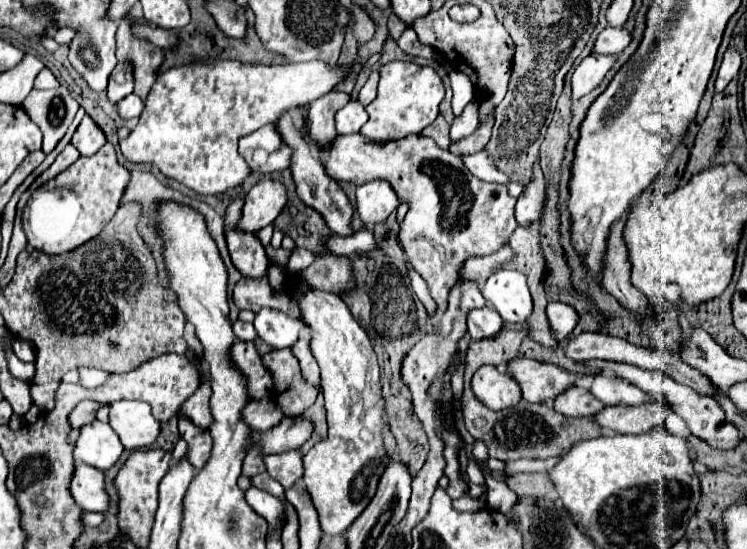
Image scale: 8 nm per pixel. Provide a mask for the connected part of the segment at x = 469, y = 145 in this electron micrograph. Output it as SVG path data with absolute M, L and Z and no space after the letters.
M489 115L475 131L473 131L473 135L469 135L469 137L463 137L463 139L459 139L459 141L453 141L451 143L451 147L449 147L449 151L453 153L453 155L473 155L473 153L477 153L477 151L481 151L483 147L485 147L485 137L489 137L489 133L491 133L491 127L493 127L493 115Z

